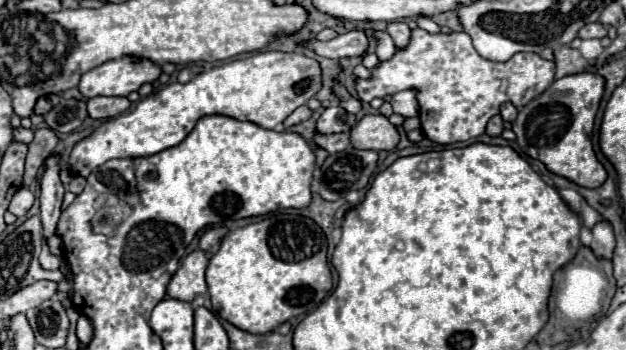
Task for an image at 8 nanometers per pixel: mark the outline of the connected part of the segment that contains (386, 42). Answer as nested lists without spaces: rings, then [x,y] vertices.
[[[376,31],[374,37],[376,37],[376,55],[378,55],[378,59],[380,61],[390,59],[394,55],[394,49],[396,49],[392,37],[386,31]]]

